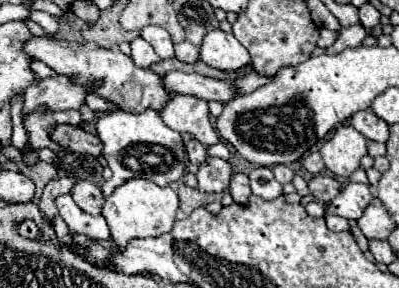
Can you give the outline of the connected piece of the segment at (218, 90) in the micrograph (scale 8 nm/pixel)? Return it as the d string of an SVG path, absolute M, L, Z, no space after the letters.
M169 72L163 76L165 88L177 94L193 94L207 102L229 102L235 98L233 80L217 80L201 74L185 74L185 72Z

